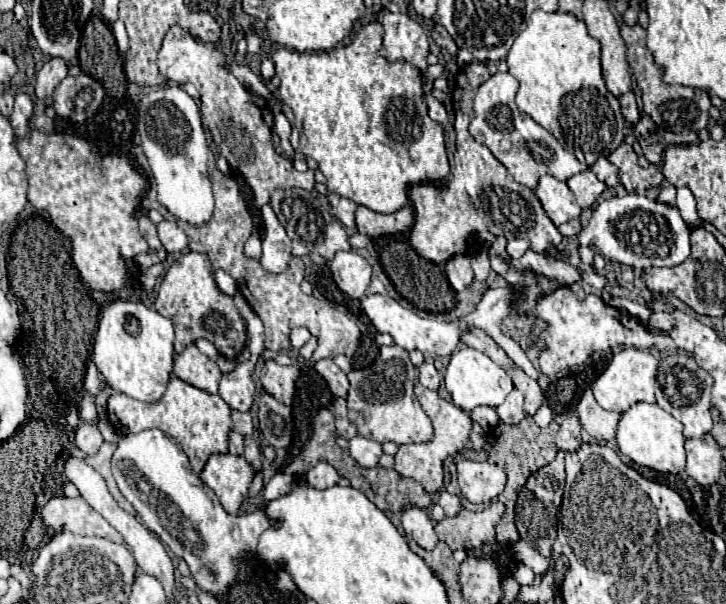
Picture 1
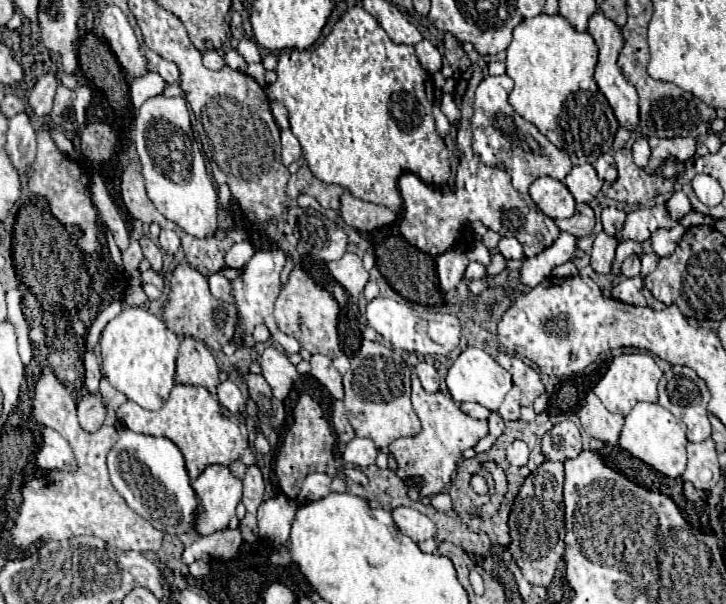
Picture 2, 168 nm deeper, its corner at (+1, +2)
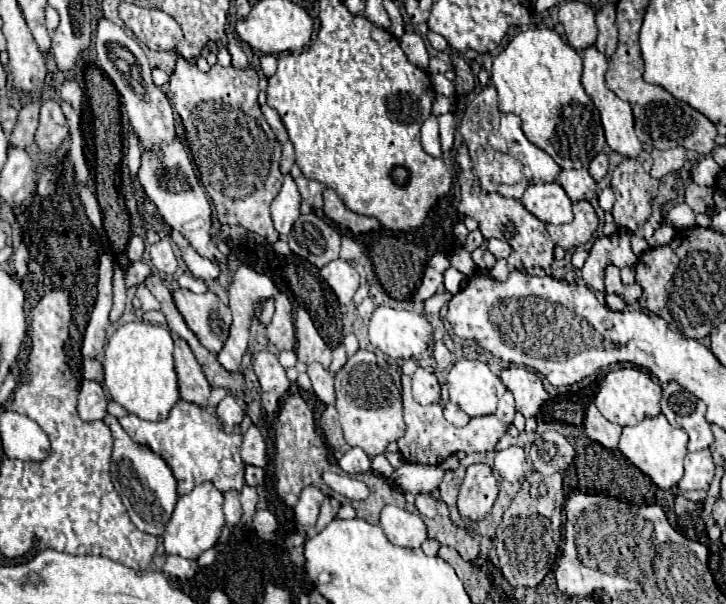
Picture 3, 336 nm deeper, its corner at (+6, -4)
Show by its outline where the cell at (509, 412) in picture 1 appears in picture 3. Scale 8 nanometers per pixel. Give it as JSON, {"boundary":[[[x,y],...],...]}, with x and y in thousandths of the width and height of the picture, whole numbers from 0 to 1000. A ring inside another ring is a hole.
{"boundary":[[[697,647],[697,651],[689,657],[683,690],[686,690],[697,707],[705,704],[705,697],[708,697],[708,657],[705,657],[702,647]]]}

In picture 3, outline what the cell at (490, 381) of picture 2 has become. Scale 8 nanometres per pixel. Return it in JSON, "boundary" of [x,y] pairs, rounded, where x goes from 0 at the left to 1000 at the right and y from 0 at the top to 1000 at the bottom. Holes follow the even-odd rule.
{"boundary":[[[636,594],[614,621],[620,664],[647,690],[683,684],[687,657],[698,646],[664,598]]]}

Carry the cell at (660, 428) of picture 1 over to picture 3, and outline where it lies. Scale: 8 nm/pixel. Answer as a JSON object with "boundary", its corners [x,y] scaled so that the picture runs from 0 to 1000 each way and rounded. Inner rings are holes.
{"boundary":[[[909,684],[904,690],[887,690],[876,704],[865,704],[857,710],[857,724],[851,743],[871,763],[884,783],[890,783],[909,810],[923,810],[939,793],[939,760],[945,753],[948,717],[937,707],[926,707],[917,690]]]}

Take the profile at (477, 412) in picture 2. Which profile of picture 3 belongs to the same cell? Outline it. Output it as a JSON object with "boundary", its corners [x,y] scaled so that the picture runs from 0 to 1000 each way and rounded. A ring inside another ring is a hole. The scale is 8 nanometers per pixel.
{"boundary":[[[614,636],[607,639],[607,662],[612,669],[612,690],[614,690],[620,700],[625,700],[628,707],[639,707],[639,704],[647,697],[647,690],[645,690],[634,674],[628,674],[625,667],[620,667]]]}

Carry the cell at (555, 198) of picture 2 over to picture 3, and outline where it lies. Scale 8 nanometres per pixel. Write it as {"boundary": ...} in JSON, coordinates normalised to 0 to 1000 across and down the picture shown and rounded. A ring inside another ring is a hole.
{"boundary":[[[769,303],[730,306],[719,323],[719,339],[749,369],[774,373],[788,366],[788,333]]]}

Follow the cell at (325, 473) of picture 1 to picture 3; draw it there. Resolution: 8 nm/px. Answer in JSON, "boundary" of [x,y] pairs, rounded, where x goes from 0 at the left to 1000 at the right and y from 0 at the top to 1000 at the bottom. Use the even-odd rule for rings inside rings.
{"boundary":[[[433,803],[419,806],[419,813],[413,816],[413,826],[410,826],[410,836],[405,839],[405,856],[413,877],[424,884],[433,882],[438,843],[441,843],[444,829],[446,829],[446,816],[438,806],[433,806]]]}

